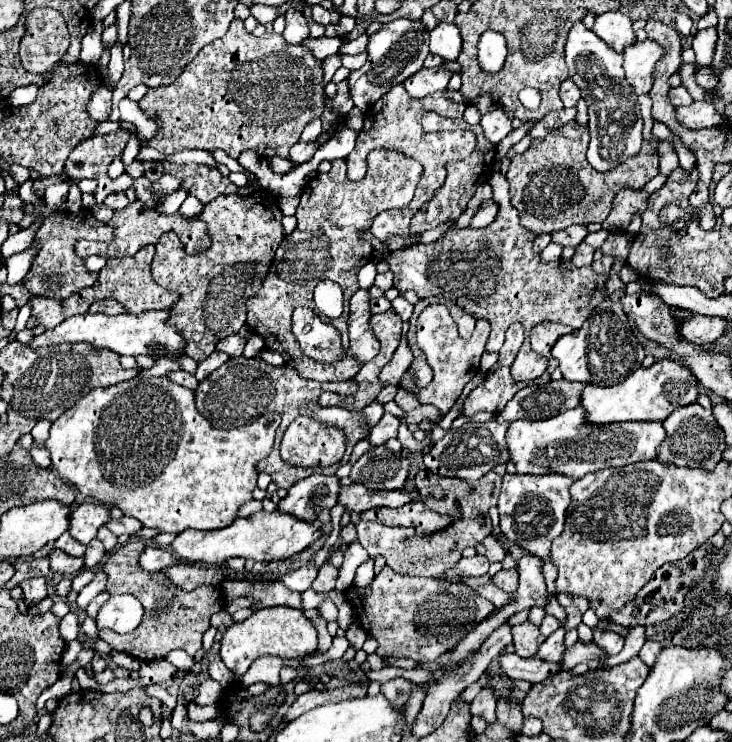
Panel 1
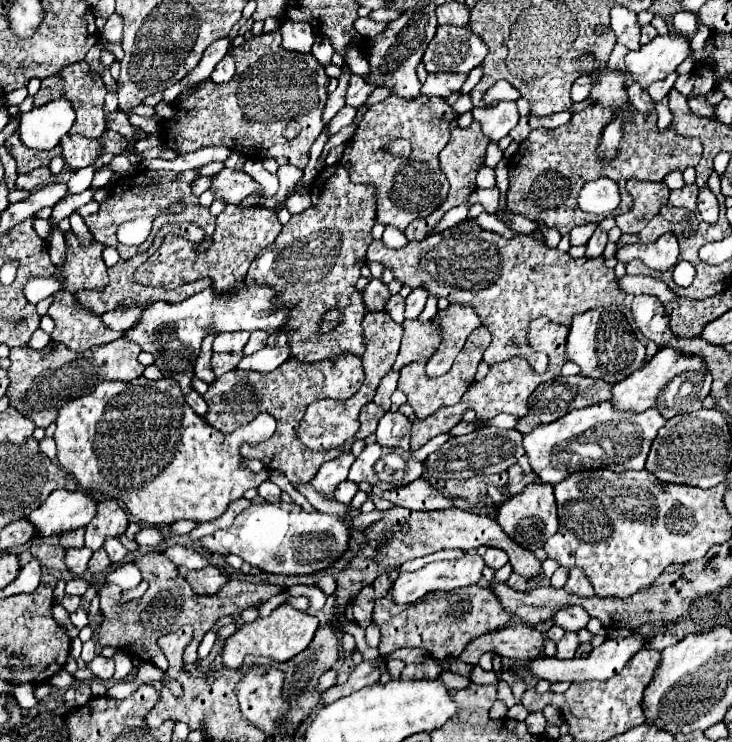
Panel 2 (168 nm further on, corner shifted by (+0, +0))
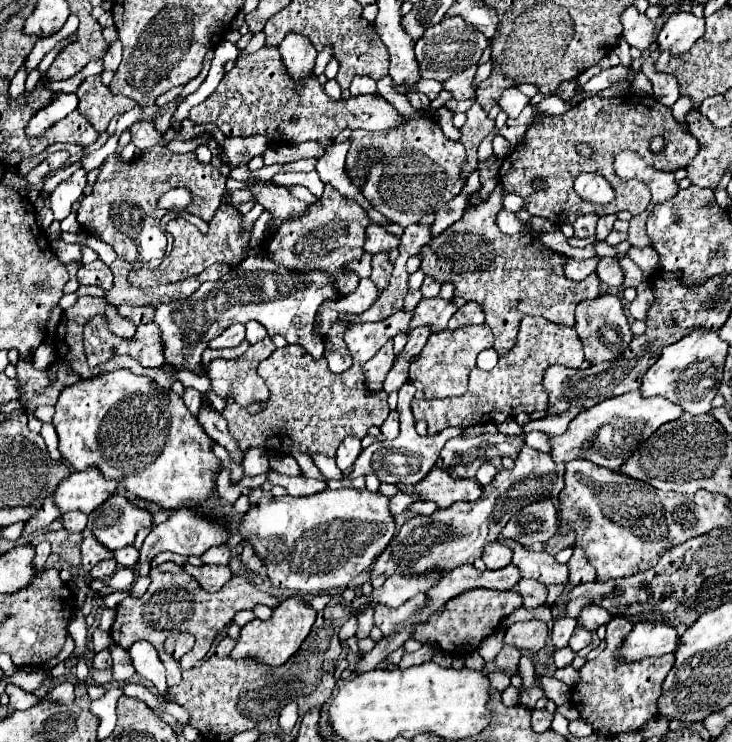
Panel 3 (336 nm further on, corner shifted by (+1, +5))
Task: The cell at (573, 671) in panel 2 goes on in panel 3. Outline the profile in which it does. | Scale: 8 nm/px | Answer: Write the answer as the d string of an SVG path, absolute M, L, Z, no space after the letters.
M637 622L627 638L621 642L621 648L615 656L619 662L635 662L649 656L663 656L675 652L677 632L661 622Z

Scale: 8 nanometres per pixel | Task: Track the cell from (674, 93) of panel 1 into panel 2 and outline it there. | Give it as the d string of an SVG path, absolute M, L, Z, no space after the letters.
M694 97L694 99L688 99L690 103L690 109L692 113L700 115L700 117L708 117L708 119L714 119L714 107L706 103L704 97Z

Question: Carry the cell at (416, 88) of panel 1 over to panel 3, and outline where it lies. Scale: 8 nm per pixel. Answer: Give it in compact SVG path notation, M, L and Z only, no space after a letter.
M477 66L467 68L465 72L459 72L457 76L451 76L449 80L443 82L443 88L447 92L451 92L451 96L455 100L467 100L467 98L475 98L475 88L473 88L473 76L475 76Z

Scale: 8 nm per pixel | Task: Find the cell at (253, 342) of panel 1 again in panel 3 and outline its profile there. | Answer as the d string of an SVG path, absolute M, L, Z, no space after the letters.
M247 322L245 328L247 328L247 336L245 336L245 340L247 340L249 344L257 344L257 342L261 342L263 338L269 336L267 330L265 330L259 322Z

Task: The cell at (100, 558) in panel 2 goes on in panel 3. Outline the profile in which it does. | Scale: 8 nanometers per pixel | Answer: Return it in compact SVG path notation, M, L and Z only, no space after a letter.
M109 558L109 560L101 560L89 574L91 574L93 578L105 580L105 578L109 578L115 570L117 570L117 562L115 562L115 558Z

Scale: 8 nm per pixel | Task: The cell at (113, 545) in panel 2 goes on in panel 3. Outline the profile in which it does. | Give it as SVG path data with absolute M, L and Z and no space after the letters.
M125 546L121 550L115 550L115 560L119 566L125 566L125 568L133 568L139 560L139 552L133 548L133 546Z

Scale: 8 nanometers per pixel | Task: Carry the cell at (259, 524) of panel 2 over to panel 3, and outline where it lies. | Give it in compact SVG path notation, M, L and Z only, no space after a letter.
M327 488L315 496L271 496L259 500L243 514L239 534L267 566L273 586L315 594L331 588L347 588L391 542L395 524L389 514L389 498L367 492L365 488Z

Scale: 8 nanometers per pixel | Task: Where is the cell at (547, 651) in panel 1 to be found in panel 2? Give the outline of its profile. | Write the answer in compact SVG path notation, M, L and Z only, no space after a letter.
M566 633L566 635L562 637L562 641L556 645L556 649L558 649L556 657L558 657L558 659L572 659L572 657L576 655L578 645L580 645L578 635L576 635L576 633Z

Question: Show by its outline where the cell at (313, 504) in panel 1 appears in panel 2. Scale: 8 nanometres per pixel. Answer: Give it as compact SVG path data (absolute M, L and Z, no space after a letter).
M342 453L340 457L324 463L318 471L318 475L310 481L314 485L316 491L320 491L322 495L330 497L336 489L338 483L346 481L348 477L348 471L350 471L350 465L354 463L354 455L352 453Z

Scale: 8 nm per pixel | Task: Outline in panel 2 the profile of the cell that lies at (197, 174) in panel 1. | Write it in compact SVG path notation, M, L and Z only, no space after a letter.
M224 169L218 175L214 175L212 189L216 197L224 199L226 203L240 203L248 195L260 195L262 197L262 187L244 171L232 171Z

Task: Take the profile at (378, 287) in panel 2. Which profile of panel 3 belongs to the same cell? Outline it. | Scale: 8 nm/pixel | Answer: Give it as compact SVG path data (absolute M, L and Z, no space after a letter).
M375 254L373 256L373 274L371 274L371 280L375 282L379 292L383 292L389 286L391 270L393 270L393 266L389 264L389 256L387 254Z

